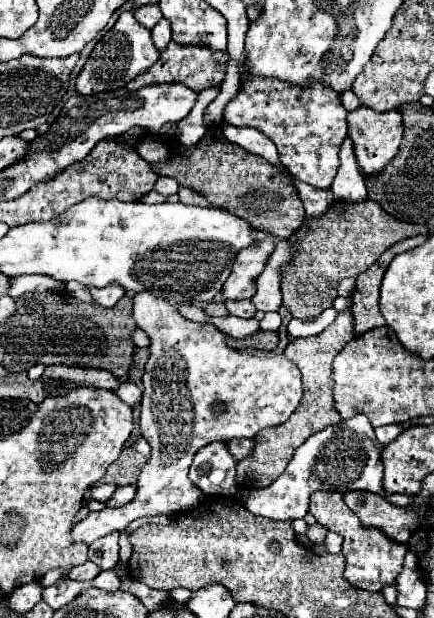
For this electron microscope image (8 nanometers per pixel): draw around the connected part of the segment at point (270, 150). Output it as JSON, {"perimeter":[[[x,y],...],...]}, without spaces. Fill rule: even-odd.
{"perimeter":[[[225,124],[223,134],[225,134],[225,138],[229,142],[239,144],[241,148],[245,148],[251,154],[263,156],[267,162],[271,162],[273,166],[279,166],[283,170],[283,166],[279,162],[279,156],[277,156],[275,144],[265,134],[261,134],[259,130],[253,130],[253,128],[235,128],[231,124]]]}

